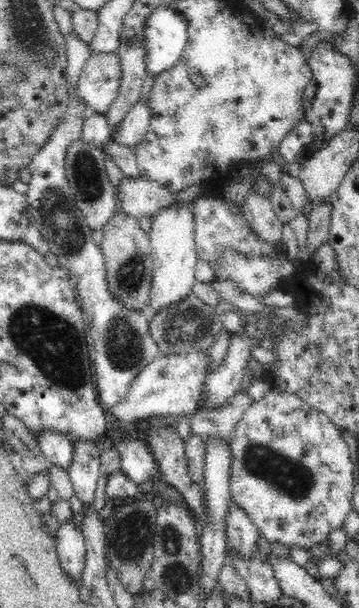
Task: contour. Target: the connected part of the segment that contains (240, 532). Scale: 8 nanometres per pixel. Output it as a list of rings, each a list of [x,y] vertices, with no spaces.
[[[233,500],[228,504],[226,523],[227,540],[233,545],[235,555],[237,557],[258,556],[259,533],[247,513],[243,512],[243,509]]]

